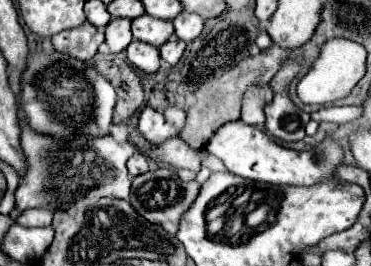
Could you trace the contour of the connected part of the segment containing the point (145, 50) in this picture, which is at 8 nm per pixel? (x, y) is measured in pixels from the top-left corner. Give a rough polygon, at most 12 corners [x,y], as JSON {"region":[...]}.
{"region":[[136,39],[126,57],[144,73],[160,67],[158,49]]}

